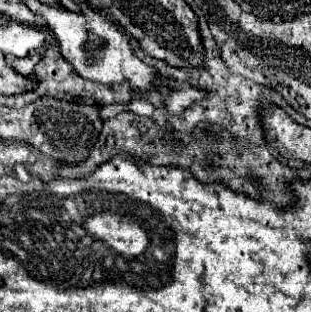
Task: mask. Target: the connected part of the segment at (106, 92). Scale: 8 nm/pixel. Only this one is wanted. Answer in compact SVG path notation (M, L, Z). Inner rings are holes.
M51 40L53 44L49 44L47 52L43 54L41 62L35 66L35 76L41 80L39 88L35 88L33 92L25 92L22 94L25 104L31 104L39 98L39 96L53 96L53 98L61 98L67 102L77 102L77 104L91 104L91 106L105 106L105 104L129 104L133 90L129 90L129 86L101 86L95 82L89 82L85 78L81 78L73 66L69 66L69 62L65 62L65 58L61 58L61 52L57 50L57 40Z

